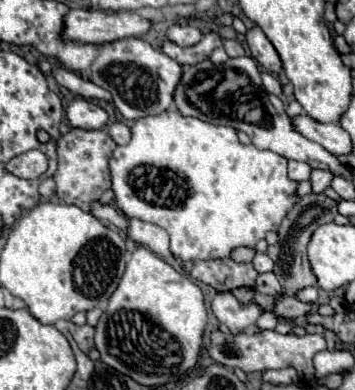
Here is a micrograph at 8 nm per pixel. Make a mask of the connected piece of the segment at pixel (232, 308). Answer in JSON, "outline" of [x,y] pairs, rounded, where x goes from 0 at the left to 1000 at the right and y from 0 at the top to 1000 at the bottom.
{"outline":[[[611,751],[594,772],[600,808],[651,849],[679,854],[718,833],[730,808],[746,797],[730,777],[679,777],[656,751]]]}

